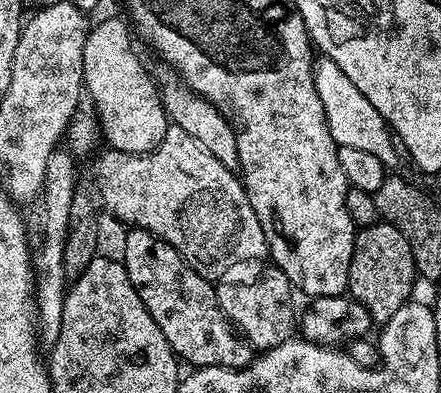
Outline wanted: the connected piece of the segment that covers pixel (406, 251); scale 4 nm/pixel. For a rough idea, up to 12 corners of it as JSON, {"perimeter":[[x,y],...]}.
{"perimeter":[[400,229],[355,234],[348,295],[387,323],[416,272]]}

